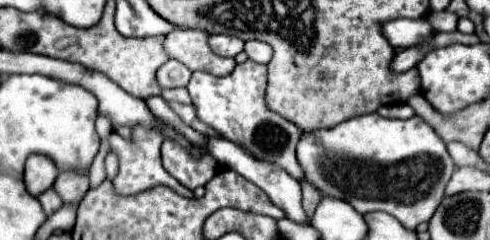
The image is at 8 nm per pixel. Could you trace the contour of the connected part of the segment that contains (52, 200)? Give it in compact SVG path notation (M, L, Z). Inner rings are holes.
M50 188L50 190L46 190L44 194L40 194L40 196L38 196L38 200L40 200L40 204L42 204L42 210L44 210L48 216L62 208L62 200L56 196L56 192L54 192L52 188Z

